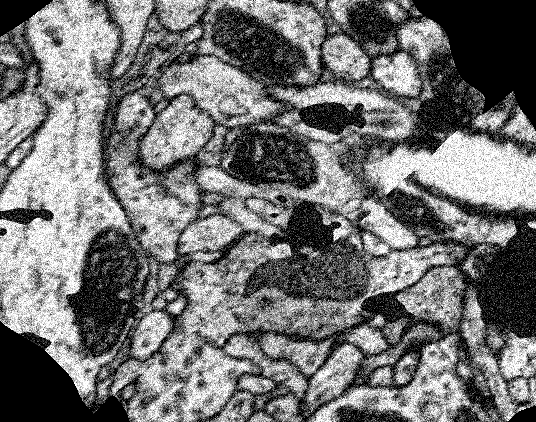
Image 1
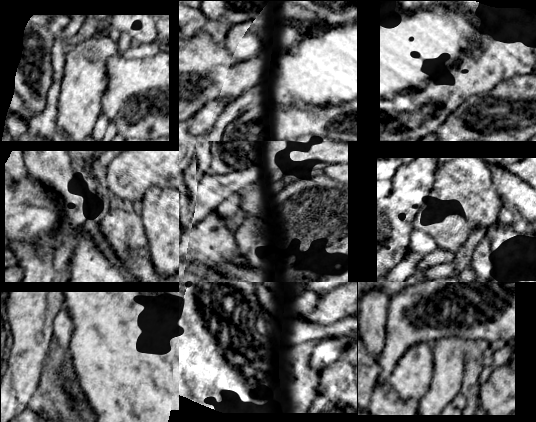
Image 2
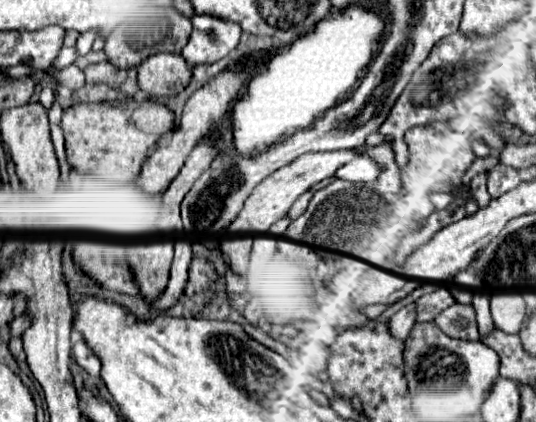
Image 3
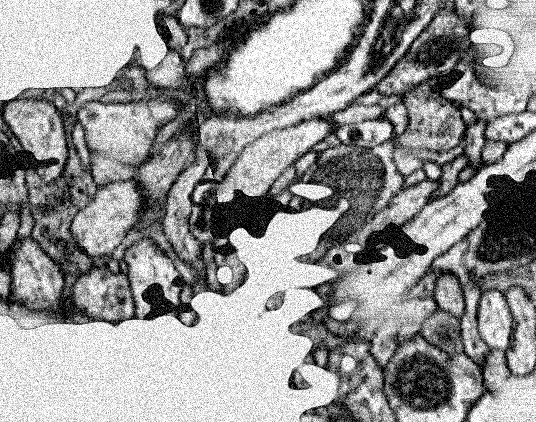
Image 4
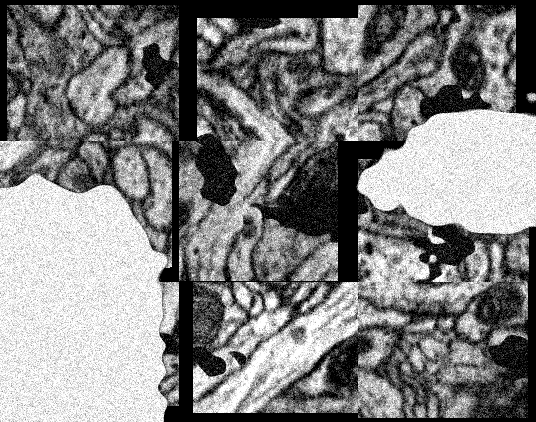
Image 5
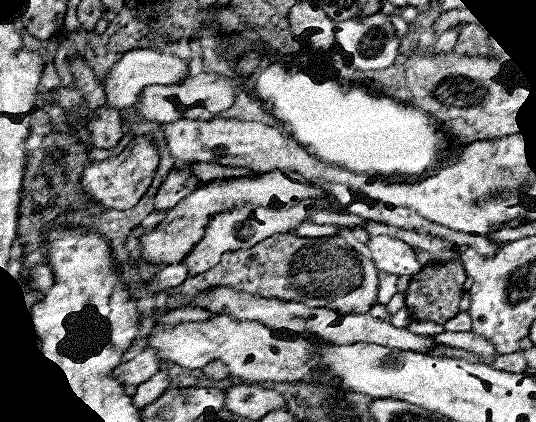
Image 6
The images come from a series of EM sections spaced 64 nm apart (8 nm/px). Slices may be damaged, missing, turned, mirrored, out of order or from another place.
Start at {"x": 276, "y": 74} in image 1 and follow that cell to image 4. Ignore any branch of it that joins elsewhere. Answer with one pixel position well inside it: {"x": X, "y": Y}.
{"x": 124, "y": 132}

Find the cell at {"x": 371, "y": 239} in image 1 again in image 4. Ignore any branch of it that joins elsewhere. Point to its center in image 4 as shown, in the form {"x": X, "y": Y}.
{"x": 369, "y": 135}

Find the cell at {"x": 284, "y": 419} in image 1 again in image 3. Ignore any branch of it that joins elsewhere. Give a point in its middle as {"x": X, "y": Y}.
{"x": 430, "y": 305}

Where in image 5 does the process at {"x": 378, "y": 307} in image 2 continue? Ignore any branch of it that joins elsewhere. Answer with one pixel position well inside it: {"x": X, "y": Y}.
{"x": 91, "y": 151}

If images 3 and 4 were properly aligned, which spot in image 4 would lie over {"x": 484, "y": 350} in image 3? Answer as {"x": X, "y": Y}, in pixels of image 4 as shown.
{"x": 472, "y": 365}

